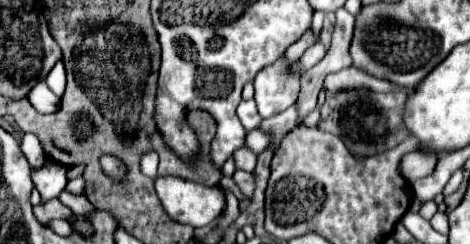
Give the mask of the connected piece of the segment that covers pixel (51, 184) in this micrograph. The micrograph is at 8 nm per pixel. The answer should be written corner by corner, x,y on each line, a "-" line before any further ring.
60,163
44,165
40,171
32,173
34,187
42,195
42,203
50,197
58,197
58,193
66,187
66,167

